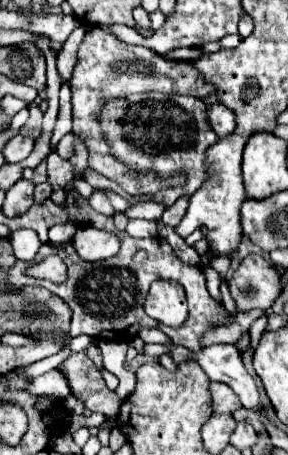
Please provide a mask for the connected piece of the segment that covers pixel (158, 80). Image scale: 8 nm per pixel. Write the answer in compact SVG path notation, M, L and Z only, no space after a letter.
M95 27L85 35L77 51L77 63L73 67L73 75L69 79L71 87L71 101L73 101L73 133L85 143L89 151L89 169L105 175L107 179L117 181L125 193L129 195L153 195L161 189L181 187L187 181L185 173L175 173L173 177L161 177L153 171L139 173L129 169L127 165L119 163L105 141L105 135L99 127L101 107L117 97L129 97L141 91L161 91L161 93L177 93L177 95L191 95L197 99L205 99L207 95L215 93L213 85L209 85L197 69L189 61L171 61L163 59L161 55L153 53L147 47L127 45L119 41L113 33L105 31L103 27Z

